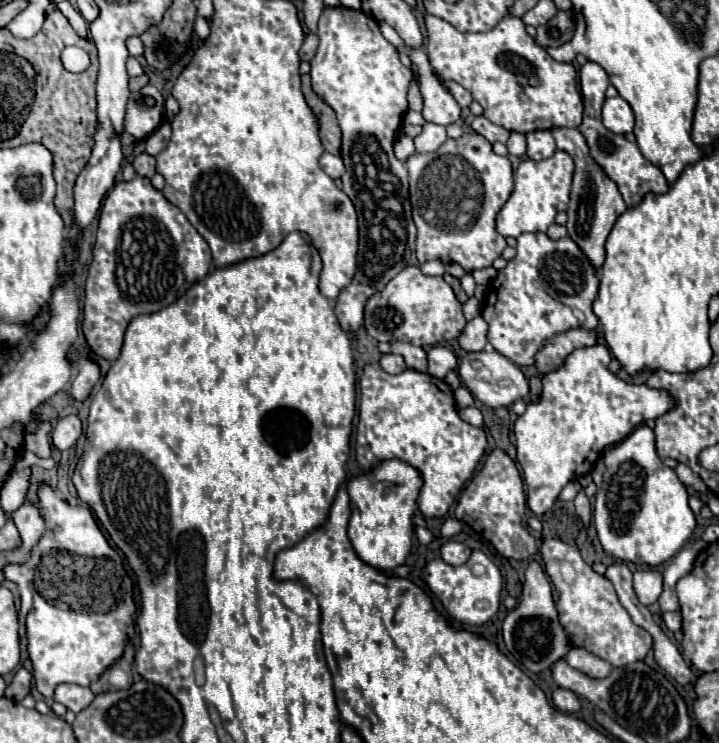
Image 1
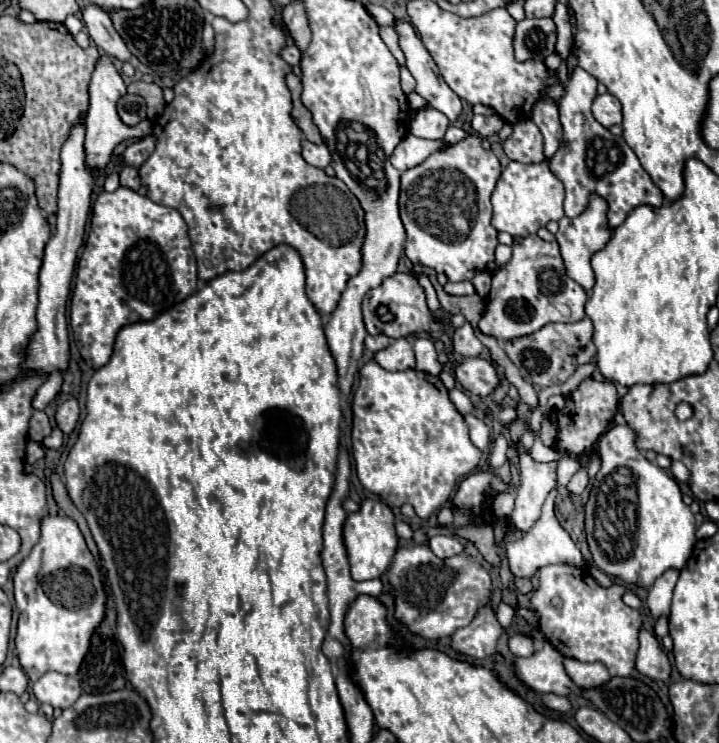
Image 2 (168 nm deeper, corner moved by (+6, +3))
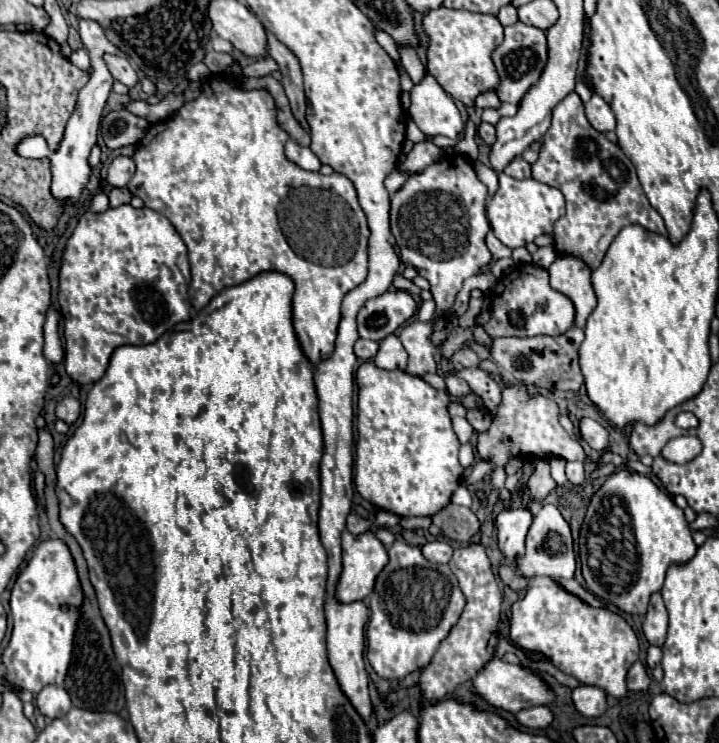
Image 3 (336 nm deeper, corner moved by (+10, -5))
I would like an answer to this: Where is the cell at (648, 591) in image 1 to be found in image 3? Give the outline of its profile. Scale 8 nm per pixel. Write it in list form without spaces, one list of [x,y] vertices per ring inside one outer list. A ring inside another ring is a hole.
[[[537,576],[525,598],[513,604],[511,642],[523,650],[545,654],[559,670],[575,676],[581,684],[601,686],[615,698],[625,696],[627,670],[639,658],[639,640],[621,614],[589,606],[549,576]]]

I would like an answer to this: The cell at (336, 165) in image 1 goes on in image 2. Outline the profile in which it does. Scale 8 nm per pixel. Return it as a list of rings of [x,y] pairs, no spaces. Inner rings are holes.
[[[303,140],[301,146],[303,146],[303,158],[305,158],[311,166],[315,166],[315,168],[325,168],[325,166],[329,166],[331,154],[329,154],[329,148],[327,148],[325,144],[311,144],[311,142]]]

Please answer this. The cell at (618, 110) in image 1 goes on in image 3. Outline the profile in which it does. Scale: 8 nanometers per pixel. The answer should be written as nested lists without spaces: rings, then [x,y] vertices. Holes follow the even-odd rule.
[[[593,94],[593,98],[585,104],[585,114],[595,130],[599,132],[615,130],[615,114],[601,96]]]

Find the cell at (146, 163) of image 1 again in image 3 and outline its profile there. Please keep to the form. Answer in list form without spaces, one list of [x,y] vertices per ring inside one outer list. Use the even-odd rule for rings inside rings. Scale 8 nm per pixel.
[[[111,188],[111,192],[109,192],[109,200],[111,200],[111,208],[115,208],[115,206],[121,206],[121,204],[129,204],[129,200],[131,200],[131,192],[127,190],[127,188]]]

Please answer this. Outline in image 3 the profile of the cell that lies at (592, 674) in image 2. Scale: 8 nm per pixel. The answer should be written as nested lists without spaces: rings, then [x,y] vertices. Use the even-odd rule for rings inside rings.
[[[581,684],[581,686],[573,688],[571,696],[573,696],[575,708],[587,718],[597,718],[607,708],[607,692],[601,686]]]

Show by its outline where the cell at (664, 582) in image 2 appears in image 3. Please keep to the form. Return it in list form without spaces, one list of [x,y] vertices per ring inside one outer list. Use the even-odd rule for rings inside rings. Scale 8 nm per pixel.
[[[655,592],[651,596],[645,620],[643,620],[643,634],[649,640],[649,644],[663,646],[667,636],[667,610],[663,604],[661,592]]]

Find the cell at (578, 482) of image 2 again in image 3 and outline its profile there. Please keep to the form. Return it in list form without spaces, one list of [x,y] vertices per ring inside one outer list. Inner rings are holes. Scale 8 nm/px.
[[[567,462],[567,480],[575,486],[585,482],[585,464],[583,462]]]

